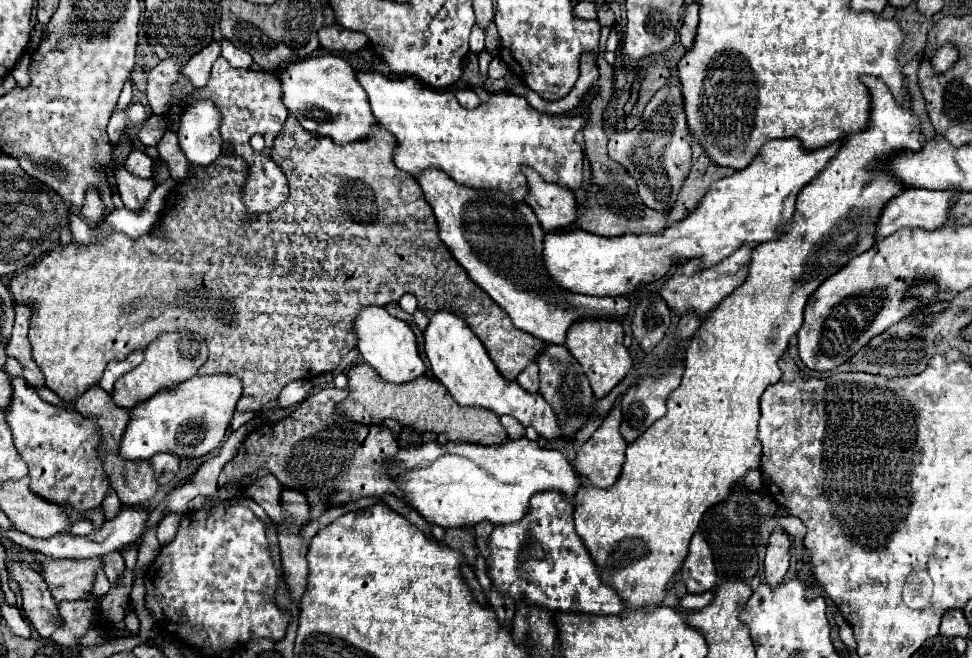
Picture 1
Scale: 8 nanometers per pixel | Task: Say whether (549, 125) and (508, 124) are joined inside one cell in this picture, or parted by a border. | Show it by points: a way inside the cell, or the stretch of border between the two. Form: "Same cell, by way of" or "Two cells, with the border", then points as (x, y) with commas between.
Same cell, by way of (516, 133)

